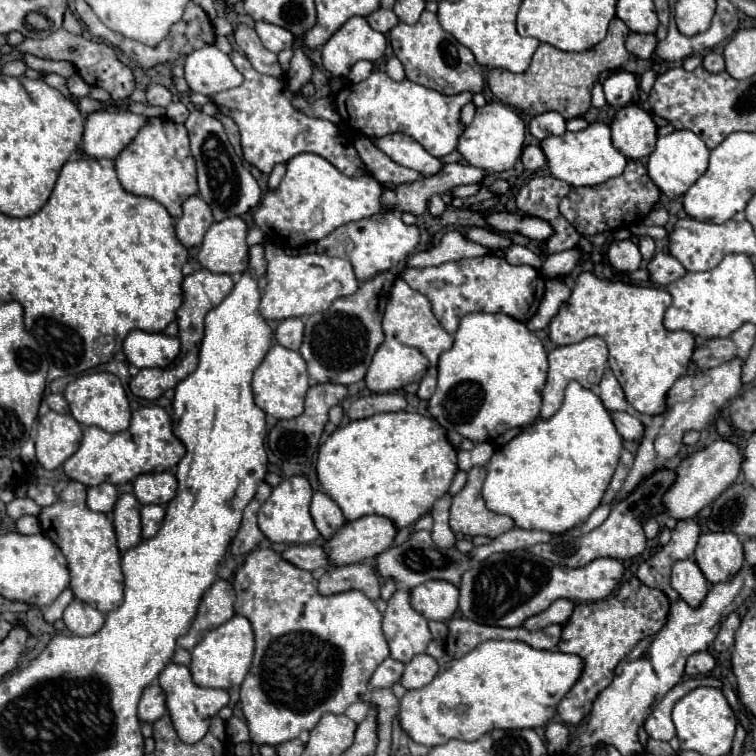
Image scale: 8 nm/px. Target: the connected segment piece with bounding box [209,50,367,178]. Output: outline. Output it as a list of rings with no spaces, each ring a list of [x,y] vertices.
[[[231,50],[229,58],[235,64],[235,68],[243,74],[245,80],[237,88],[209,96],[209,100],[217,106],[219,112],[231,116],[237,122],[239,132],[241,132],[243,156],[249,164],[253,164],[261,172],[269,174],[275,164],[287,162],[293,156],[303,154],[303,152],[313,152],[313,154],[319,154],[325,160],[329,160],[341,174],[345,174],[349,178],[367,174],[367,168],[361,162],[353,142],[347,136],[343,136],[339,132],[339,128],[333,126],[333,122],[307,116],[301,110],[293,108],[291,100],[293,100],[295,92],[291,92],[287,78],[259,74],[251,66],[251,62],[237,50]]]

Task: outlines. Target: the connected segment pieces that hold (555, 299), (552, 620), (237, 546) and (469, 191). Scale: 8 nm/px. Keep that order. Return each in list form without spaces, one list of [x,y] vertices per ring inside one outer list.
[[[547,280],[547,292],[545,298],[535,314],[535,318],[531,318],[527,322],[527,328],[537,332],[537,330],[545,330],[551,322],[551,318],[559,312],[561,304],[565,304],[569,298],[569,288],[561,282],[561,280]]]
[[[555,600],[545,612],[531,616],[523,626],[527,630],[541,630],[549,624],[565,624],[571,618],[573,608],[575,608],[575,604],[571,600]]]
[[[263,482],[263,484],[257,488],[255,498],[253,498],[253,500],[249,502],[249,506],[245,508],[245,512],[243,512],[243,524],[241,524],[237,536],[235,536],[233,542],[231,542],[231,552],[233,552],[235,556],[251,552],[251,550],[257,548],[257,546],[261,544],[261,540],[265,538],[263,532],[261,532],[259,526],[257,526],[257,512],[259,512],[259,506],[263,506],[263,502],[269,498],[269,494],[271,494],[271,488],[269,488],[269,484]]]
[[[469,184],[469,186],[457,186],[457,188],[451,188],[447,194],[451,194],[453,198],[457,198],[457,196],[461,196],[461,198],[465,198],[465,196],[473,196],[477,190],[481,188],[481,184]]]

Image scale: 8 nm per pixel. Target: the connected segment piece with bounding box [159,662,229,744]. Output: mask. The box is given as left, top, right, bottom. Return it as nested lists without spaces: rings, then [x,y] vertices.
[[[167,664],[163,672],[159,674],[159,686],[165,692],[167,698],[167,710],[171,716],[171,722],[179,734],[179,738],[187,744],[199,742],[207,730],[209,730],[209,718],[213,718],[223,706],[229,702],[229,694],[225,690],[215,690],[215,688],[201,688],[191,680],[191,672],[187,666],[181,664]]]

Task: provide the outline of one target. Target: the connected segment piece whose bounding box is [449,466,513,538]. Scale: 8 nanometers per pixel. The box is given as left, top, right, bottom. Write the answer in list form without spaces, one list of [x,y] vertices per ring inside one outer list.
[[[475,466],[467,472],[467,484],[463,486],[463,490],[453,496],[453,506],[451,506],[451,520],[449,520],[449,526],[451,530],[457,534],[467,534],[467,536],[489,536],[489,538],[497,538],[499,534],[507,532],[513,528],[513,520],[509,516],[503,516],[503,514],[495,514],[491,510],[485,508],[485,502],[481,498],[481,486],[483,486],[483,480],[487,476],[487,470],[485,466]]]

